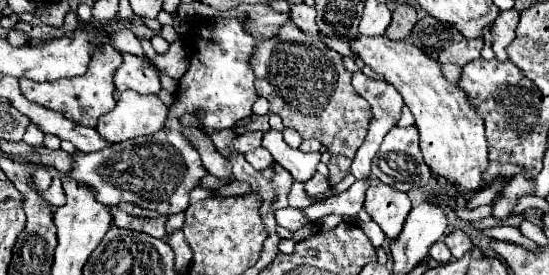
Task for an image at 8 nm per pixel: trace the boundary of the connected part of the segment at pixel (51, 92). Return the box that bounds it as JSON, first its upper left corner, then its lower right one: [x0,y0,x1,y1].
[19,43,123,127]

